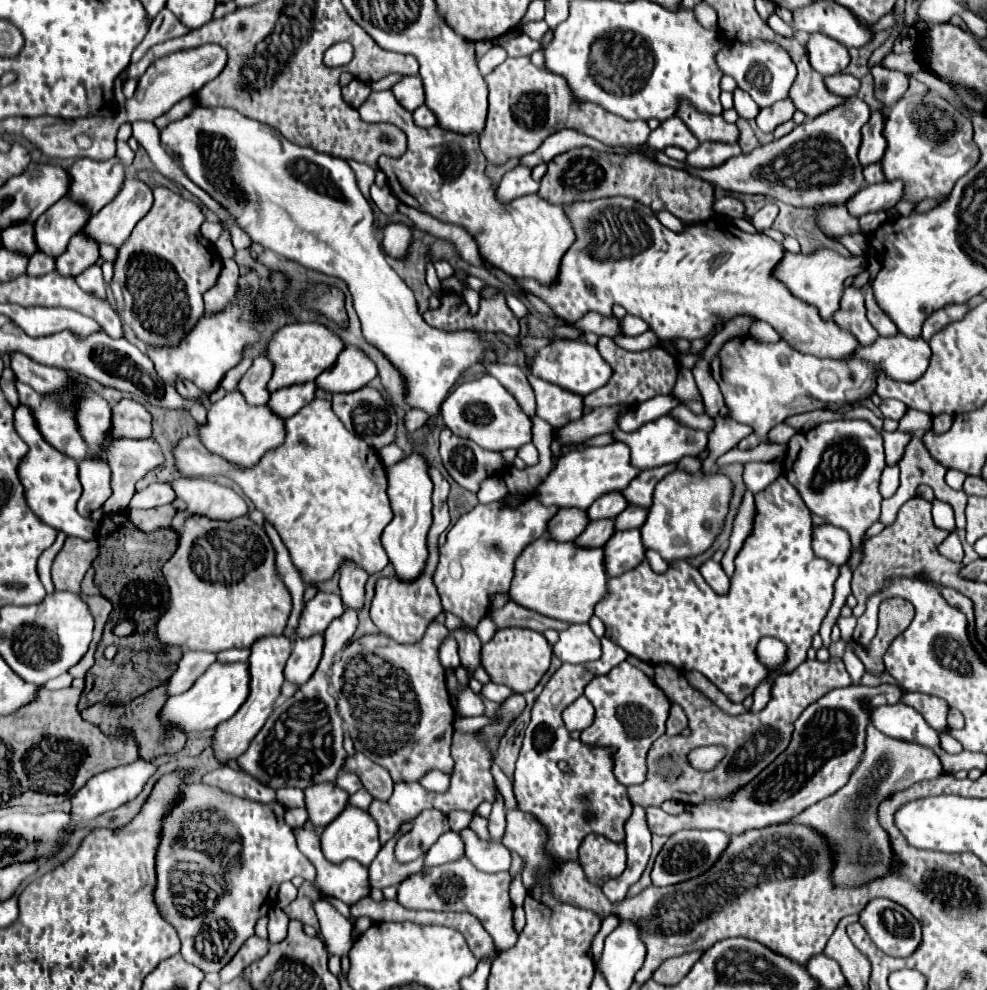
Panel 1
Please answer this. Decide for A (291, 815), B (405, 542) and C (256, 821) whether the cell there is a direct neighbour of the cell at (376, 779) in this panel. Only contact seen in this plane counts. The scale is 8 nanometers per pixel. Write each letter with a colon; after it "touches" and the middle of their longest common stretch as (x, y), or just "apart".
A: apart
B: apart
C: apart

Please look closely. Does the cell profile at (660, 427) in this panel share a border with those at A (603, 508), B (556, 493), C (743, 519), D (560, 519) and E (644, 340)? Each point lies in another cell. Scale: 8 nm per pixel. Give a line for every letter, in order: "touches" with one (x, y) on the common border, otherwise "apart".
A: apart
B: touches (629, 454)
C: apart
D: apart
E: apart

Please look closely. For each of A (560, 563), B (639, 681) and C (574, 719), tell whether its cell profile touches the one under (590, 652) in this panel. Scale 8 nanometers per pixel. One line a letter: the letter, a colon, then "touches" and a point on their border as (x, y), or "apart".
A: touches (578, 622)
B: apart
C: apart

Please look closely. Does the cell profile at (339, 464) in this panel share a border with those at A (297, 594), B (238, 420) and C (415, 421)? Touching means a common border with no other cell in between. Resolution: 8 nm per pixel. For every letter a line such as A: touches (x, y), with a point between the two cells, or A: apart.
A: touches (288, 551)
B: touches (240, 466)
C: apart

